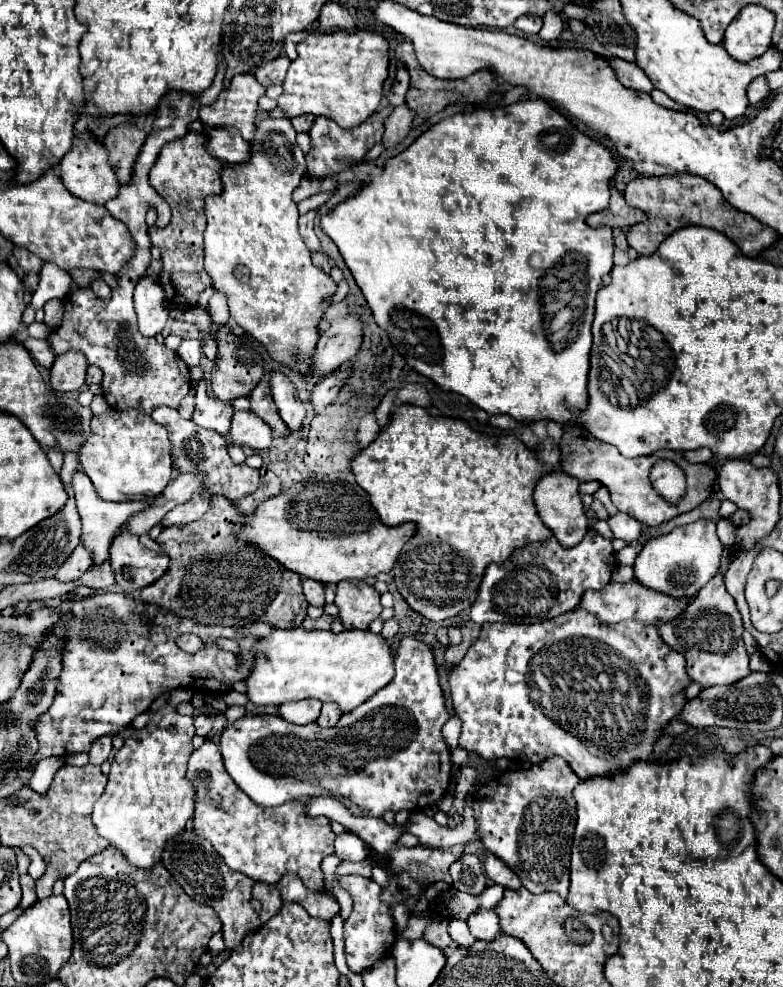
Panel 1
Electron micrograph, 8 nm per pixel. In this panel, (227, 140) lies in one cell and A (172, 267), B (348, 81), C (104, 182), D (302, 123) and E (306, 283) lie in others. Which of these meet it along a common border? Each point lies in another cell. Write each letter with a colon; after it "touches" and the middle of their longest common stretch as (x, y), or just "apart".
A: touches (210, 153)
B: apart
C: apart
D: apart
E: touches (243, 162)

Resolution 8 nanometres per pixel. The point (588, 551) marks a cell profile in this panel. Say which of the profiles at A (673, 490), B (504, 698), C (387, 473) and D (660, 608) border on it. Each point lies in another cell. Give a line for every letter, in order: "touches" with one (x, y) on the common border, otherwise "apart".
A: apart
B: touches (530, 623)
C: touches (502, 563)
D: touches (592, 588)

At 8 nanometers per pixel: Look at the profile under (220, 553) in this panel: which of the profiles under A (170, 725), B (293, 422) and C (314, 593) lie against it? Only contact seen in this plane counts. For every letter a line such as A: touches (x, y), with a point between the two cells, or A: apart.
A: apart
B: apart
C: touches (303, 592)

